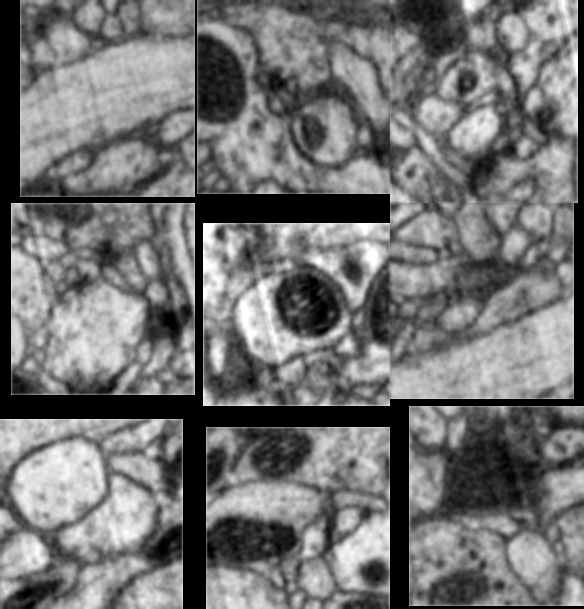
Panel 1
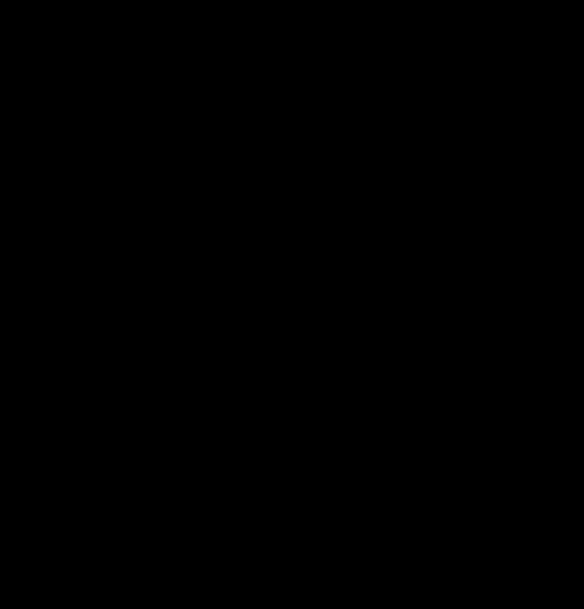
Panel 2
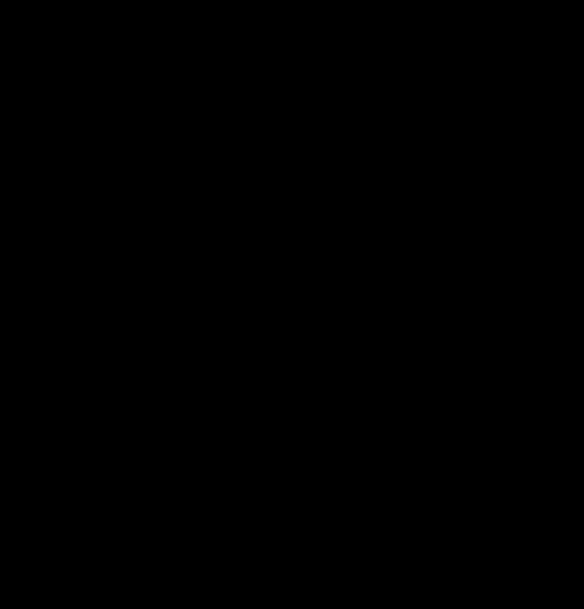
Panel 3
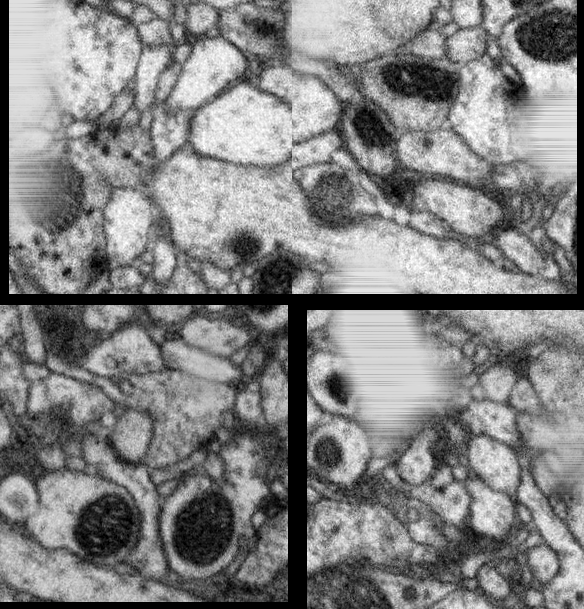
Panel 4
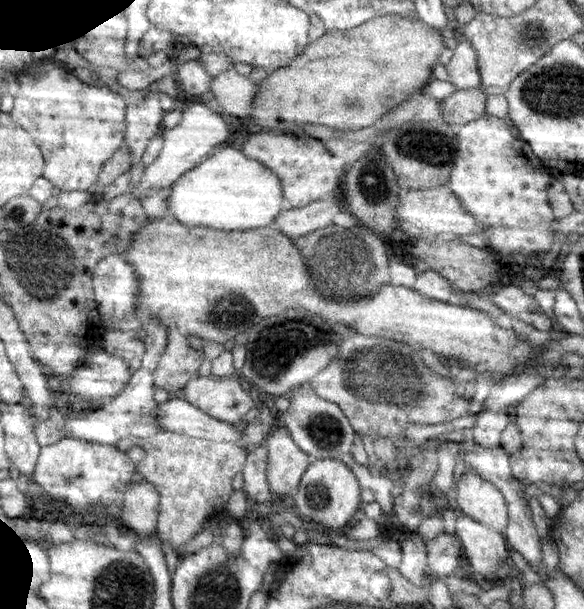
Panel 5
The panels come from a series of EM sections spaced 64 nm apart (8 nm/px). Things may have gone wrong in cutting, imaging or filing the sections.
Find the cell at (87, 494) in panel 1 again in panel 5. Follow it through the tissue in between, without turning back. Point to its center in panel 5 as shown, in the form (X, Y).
(230, 193)

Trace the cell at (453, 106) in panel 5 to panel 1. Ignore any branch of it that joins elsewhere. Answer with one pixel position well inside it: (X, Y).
(313, 578)

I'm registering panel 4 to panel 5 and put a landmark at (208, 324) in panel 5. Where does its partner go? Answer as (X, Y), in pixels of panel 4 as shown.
(216, 258)

